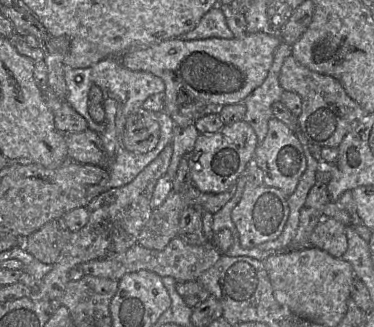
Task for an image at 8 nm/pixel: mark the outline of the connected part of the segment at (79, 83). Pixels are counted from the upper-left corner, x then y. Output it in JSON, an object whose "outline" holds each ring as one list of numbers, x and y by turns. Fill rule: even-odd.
{"outline":[[108,56,108,57,104,58,104,59,102,59,101,61,93,64,92,66,89,66,89,67,86,67,86,68,72,68,72,67,70,67,70,66,68,66,68,65,63,65,63,67,62,67,63,73,64,73,64,79,65,79,66,86,67,86,67,95,66,95,66,100,67,100,67,102,73,107,73,109,74,109,76,112,78,112,80,115,82,115,82,116,85,118,85,120,86,120,86,122,87,122,87,125,88,125,88,128,91,129,91,130,93,130,93,131,95,131,95,132,98,133,99,135,100,135,102,132,104,132,104,130,105,130,105,128,106,128,106,123,105,123,106,120,111,120,111,122,115,122,116,136,117,136,117,138,118,138,118,141,121,141,121,140,122,140,122,138,121,138,121,133,123,132,123,130,124,130,124,128,125,128,125,124,126,124,126,119,127,119,127,117,128,117,132,112,134,112,135,110,137,110,137,109,139,109,140,107,142,107,142,104,144,103,144,101,145,101,148,97,150,97,150,96,153,95,153,94,162,93,162,92,165,91,165,83,164,83,164,81,163,81,161,78,159,78,158,76,155,76,154,74,152,74,152,73,150,73,150,72,145,72,145,71,132,71,132,70,126,68,126,67,122,64,122,62,121,62,121,60,120,60,120,57,121,57,121,56],[94,85,98,86,98,87,102,90,102,96,103,96,102,105,103,105,103,108,104,108,104,111,105,111,105,122,103,122,103,123,97,123,97,122,95,122,95,121,91,118,91,116,90,116,90,114,89,114,89,111,88,111,88,109,89,109,89,104,90,104,90,103,89,103,88,94,89,94,90,88,91,88,92,86,94,86]]}

